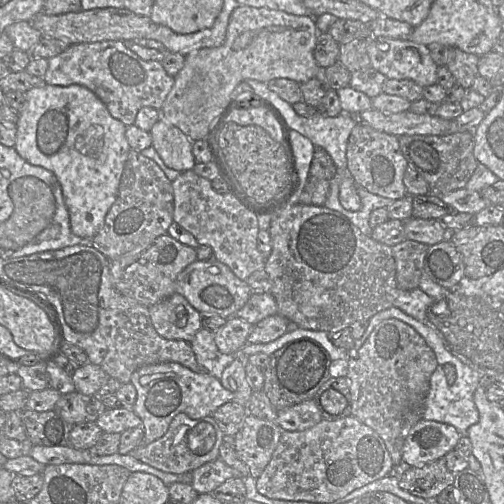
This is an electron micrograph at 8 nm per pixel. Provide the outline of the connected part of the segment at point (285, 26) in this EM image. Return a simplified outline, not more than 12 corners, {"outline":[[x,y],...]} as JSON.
{"outline":[[239,5],[161,118],[205,139],[248,79],[320,76],[310,15]]}

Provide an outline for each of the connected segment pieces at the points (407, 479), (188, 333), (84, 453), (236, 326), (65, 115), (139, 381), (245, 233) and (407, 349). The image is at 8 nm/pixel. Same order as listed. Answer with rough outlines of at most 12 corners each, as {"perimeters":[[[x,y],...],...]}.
{"perimeters":[[[444,457],[410,467],[399,487],[435,500],[454,482]],[[178,293],[152,305],[157,333],[190,343],[199,311]],[[33,445],[29,456],[47,465],[88,464],[89,450]],[[227,318],[214,332],[218,351],[236,354],[248,343],[254,325]],[[82,85],[25,92],[19,155],[52,171],[71,231],[117,199],[126,127]],[[175,362],[143,366],[130,382],[140,446],[179,413],[199,419],[234,400],[220,379]],[[193,169],[173,222],[241,280],[264,270],[258,216]],[[380,322],[348,359],[352,416],[394,466],[437,367],[408,324]]]}

